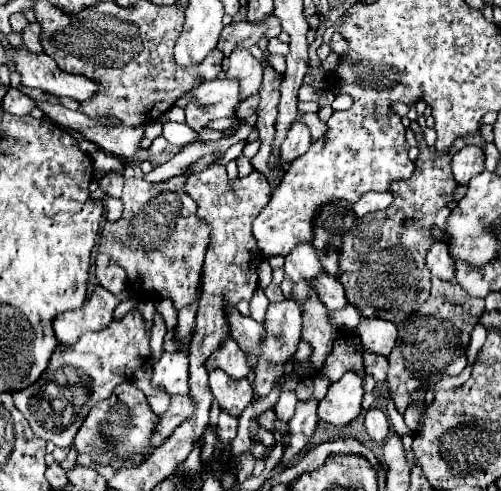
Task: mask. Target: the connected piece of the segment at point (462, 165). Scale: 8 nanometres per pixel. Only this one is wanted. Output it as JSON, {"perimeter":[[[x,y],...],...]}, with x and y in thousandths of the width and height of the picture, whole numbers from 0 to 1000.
{"perimeter":[[[926,297],[902,318],[902,354],[910,371],[938,371],[954,354],[954,338],[966,338],[966,305],[954,297]]]}

